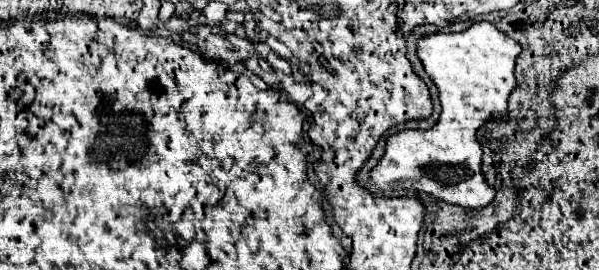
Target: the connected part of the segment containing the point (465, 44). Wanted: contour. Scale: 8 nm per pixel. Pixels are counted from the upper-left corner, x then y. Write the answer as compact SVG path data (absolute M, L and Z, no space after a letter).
M481 21L471 25L461 33L433 33L417 43L417 55L439 89L439 99L443 113L433 129L405 129L387 139L387 151L383 159L371 173L371 183L377 189L385 189L391 193L395 189L413 189L433 195L439 201L461 205L461 207L487 207L495 199L495 189L487 185L481 171L481 143L477 141L477 129L487 121L503 121L507 119L507 99L511 91L517 87L515 81L515 61L521 53L521 45L513 41L509 35L501 33L489 21Z

